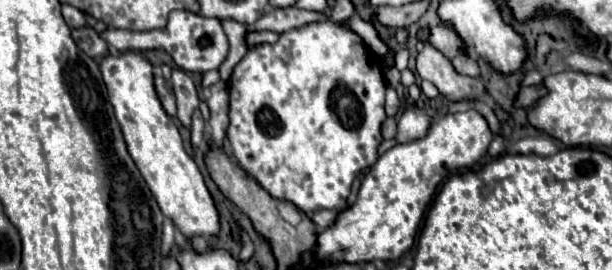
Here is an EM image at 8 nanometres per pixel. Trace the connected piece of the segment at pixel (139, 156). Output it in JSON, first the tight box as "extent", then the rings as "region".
{"extent":[99,50,219,238],"region":[[[127,50],[119,56],[107,54],[99,62],[103,74],[109,102],[115,110],[115,118],[121,124],[121,132],[133,162],[137,164],[141,176],[145,178],[149,190],[153,192],[161,212],[171,218],[177,230],[191,238],[195,234],[207,236],[219,232],[219,214],[215,210],[213,198],[203,182],[203,176],[191,156],[183,150],[183,140],[179,130],[173,126],[171,118],[163,110],[153,82],[153,68],[139,52]]]}

